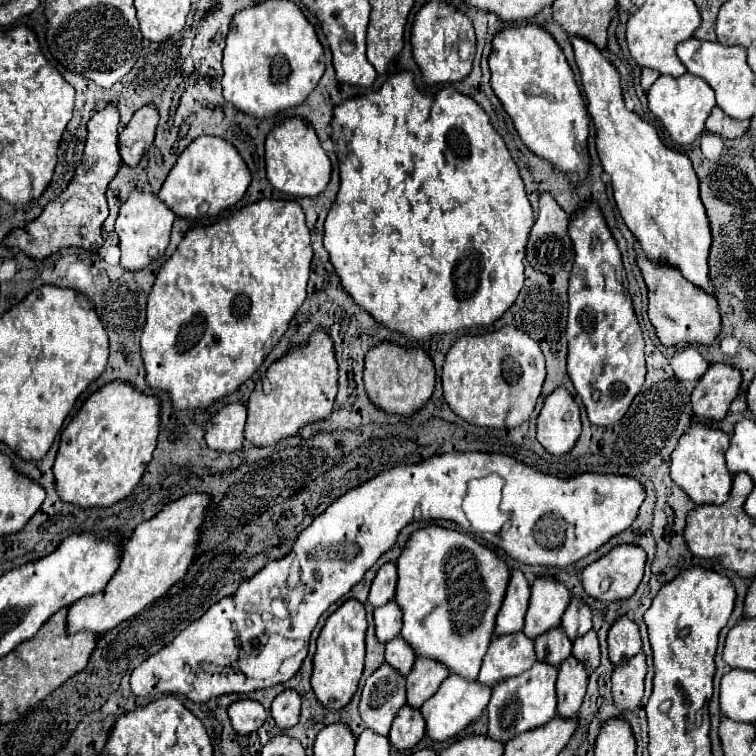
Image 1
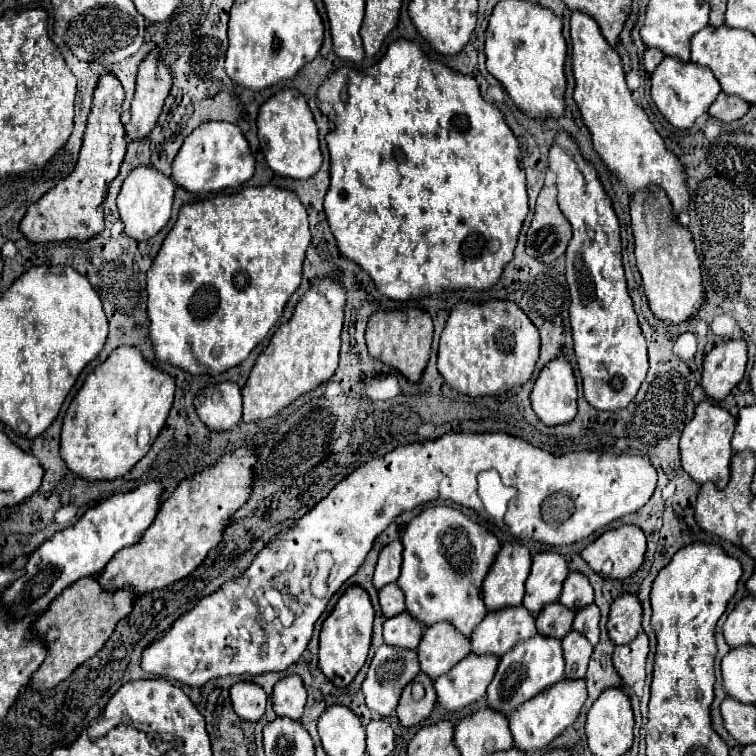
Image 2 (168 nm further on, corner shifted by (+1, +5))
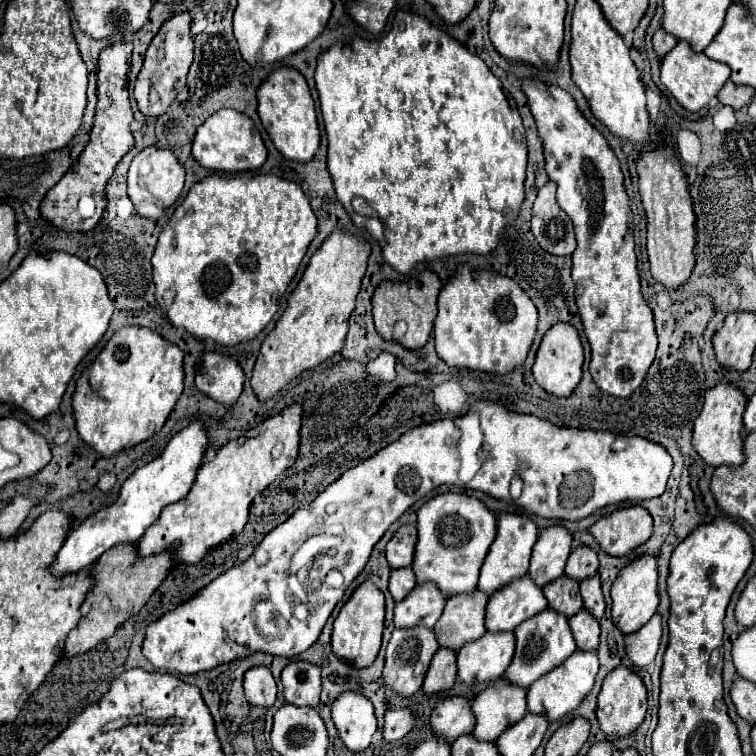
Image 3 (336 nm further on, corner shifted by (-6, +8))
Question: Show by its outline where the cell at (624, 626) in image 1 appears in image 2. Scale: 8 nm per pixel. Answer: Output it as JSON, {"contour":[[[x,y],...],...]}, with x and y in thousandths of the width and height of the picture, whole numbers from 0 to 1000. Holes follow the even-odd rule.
{"contour":[[[823,784],[807,800],[804,840],[815,853],[828,853],[841,845],[849,824],[849,800],[841,784]]]}

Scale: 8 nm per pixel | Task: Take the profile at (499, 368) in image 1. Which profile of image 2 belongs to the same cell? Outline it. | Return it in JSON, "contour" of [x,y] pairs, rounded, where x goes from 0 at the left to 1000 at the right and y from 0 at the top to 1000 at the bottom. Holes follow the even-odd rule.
{"contour":[[[661,396],[643,401],[606,398],[595,409],[582,446],[579,491],[598,515],[614,522],[656,522],[661,515],[677,517],[704,499],[712,464],[714,443],[683,401]]]}

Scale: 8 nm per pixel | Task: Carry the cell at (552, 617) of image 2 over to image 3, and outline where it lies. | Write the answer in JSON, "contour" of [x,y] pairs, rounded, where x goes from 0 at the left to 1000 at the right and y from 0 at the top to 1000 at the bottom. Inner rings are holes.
{"contour":[[[750,762],[739,765],[739,770],[729,770],[718,786],[726,796],[726,804],[737,812],[745,812],[747,817],[761,815],[771,804],[771,794],[766,791],[766,772],[755,770]]]}

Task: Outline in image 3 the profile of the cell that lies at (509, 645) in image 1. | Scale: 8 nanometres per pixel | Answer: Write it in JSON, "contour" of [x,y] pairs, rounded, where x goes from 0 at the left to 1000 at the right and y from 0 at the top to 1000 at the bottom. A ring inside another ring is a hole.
{"contour":[[[697,762],[671,780],[660,780],[655,791],[647,791],[642,810],[642,831],[647,836],[679,836],[689,823],[724,807],[724,791]]]}

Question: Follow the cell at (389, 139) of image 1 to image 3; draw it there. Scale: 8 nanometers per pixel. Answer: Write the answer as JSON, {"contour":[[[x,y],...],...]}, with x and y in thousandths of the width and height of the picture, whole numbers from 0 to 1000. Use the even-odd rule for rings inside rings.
{"contour":[[[525,16],[520,26],[520,37],[501,53],[478,53],[470,50],[464,58],[446,58],[427,69],[419,79],[417,93],[417,111],[422,119],[422,138],[430,161],[430,175],[435,185],[435,204],[433,204],[433,222],[440,235],[446,265],[454,270],[459,286],[467,296],[483,304],[491,315],[496,315],[504,325],[507,347],[515,349],[528,362],[541,362],[552,349],[570,347],[581,341],[594,341],[604,336],[634,336],[647,339],[663,320],[663,310],[673,294],[679,294],[689,278],[694,265],[694,228],[697,228],[697,185],[694,172],[689,164],[689,153],[681,143],[679,130],[673,130],[663,108],[652,101],[644,85],[623,71],[615,61],[594,50],[586,40],[567,32],[567,26],[541,19]]]}

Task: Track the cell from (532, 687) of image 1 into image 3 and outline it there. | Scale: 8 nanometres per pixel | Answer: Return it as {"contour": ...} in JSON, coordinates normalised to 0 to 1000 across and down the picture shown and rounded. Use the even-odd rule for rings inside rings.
{"contour":[[[718,807],[718,812],[710,812],[708,817],[700,817],[697,823],[692,823],[692,828],[687,828],[687,833],[681,833],[681,847],[684,847],[681,865],[679,865],[673,884],[665,892],[665,899],[673,905],[681,905],[687,910],[694,910],[694,913],[708,899],[713,899],[731,884],[742,881],[763,860],[753,825],[750,825],[750,817],[742,817],[742,812],[734,812],[731,807]]]}

